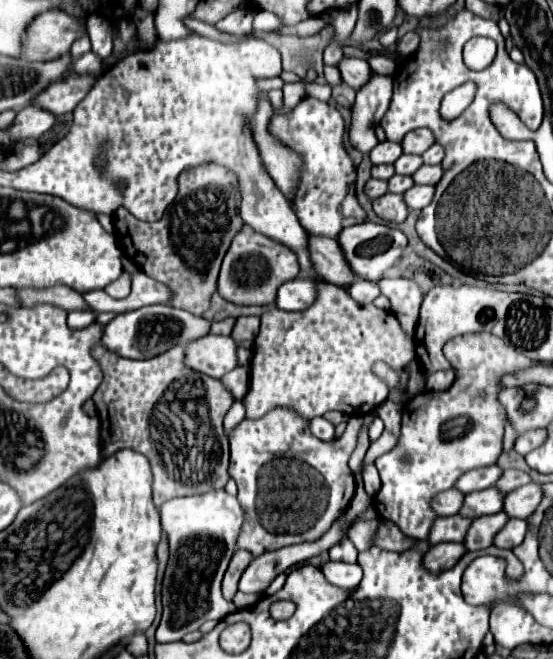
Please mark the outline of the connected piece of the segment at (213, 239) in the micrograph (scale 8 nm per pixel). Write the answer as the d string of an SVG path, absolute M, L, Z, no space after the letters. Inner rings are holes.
M204 165L180 175L178 195L160 221L144 223L132 219L130 213L120 207L120 211L114 213L114 227L124 255L148 277L164 283L172 291L170 305L178 305L194 315L204 315L210 307L210 297L216 291L222 257L234 235L242 229L238 201L236 177L224 167Z

